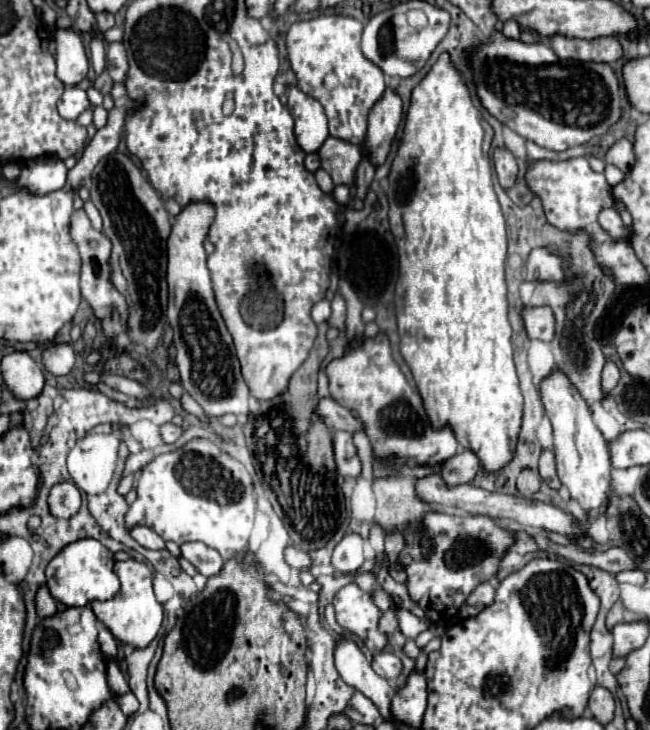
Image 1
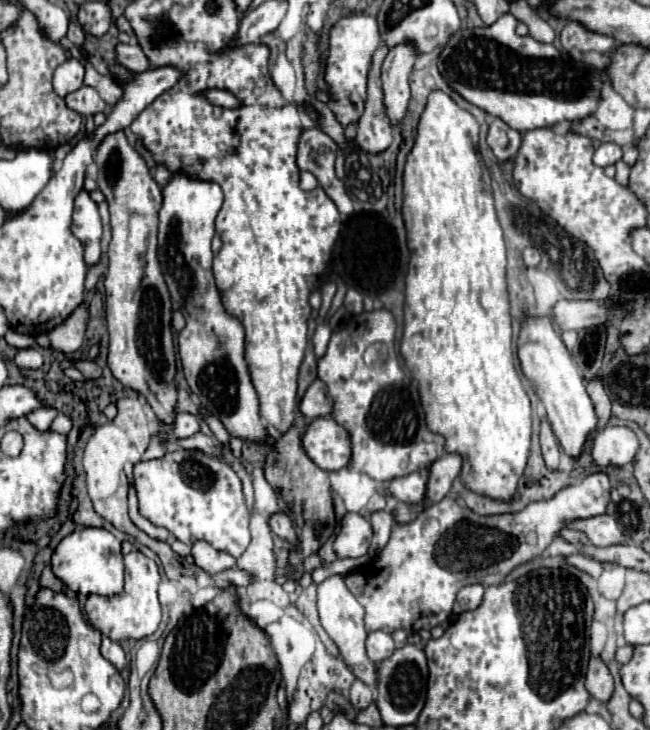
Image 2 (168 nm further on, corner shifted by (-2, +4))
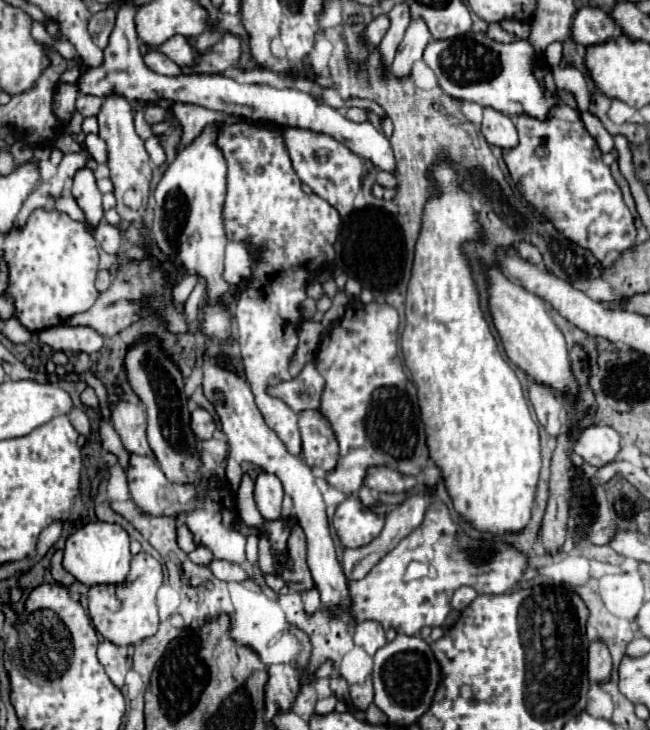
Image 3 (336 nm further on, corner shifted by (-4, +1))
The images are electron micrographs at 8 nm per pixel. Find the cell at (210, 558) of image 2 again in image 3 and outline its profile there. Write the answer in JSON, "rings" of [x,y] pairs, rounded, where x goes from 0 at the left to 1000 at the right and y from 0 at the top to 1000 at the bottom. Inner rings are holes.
{"rings":[[[326,766],[320,771],[320,779],[342,796],[375,796],[382,788],[375,785],[375,779],[366,771],[354,771],[354,768],[338,768],[338,766]]]}

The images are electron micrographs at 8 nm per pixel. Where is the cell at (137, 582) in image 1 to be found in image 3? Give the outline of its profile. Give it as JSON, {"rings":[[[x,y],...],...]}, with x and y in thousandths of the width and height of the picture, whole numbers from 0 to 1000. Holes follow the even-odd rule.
{"rings":[[[215,755],[203,763],[197,793],[185,801],[148,801],[135,810],[135,842],[148,864],[182,886],[209,884],[243,864],[240,810],[249,801],[249,774],[228,758]]]}

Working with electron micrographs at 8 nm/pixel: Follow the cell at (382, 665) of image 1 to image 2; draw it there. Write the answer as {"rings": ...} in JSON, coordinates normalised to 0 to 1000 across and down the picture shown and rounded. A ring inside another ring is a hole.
{"rings":[[[569,866],[566,874],[563,874],[563,896],[572,907],[585,907],[591,904],[594,899],[600,899],[600,893],[609,890],[609,882],[606,877],[600,874],[600,868],[594,866]]]}

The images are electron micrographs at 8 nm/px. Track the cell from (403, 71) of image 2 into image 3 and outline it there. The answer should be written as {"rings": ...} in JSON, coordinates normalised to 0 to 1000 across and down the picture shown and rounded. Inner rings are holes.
{"rings":[[[649,26],[634,29],[622,45],[622,53],[609,70],[609,81],[603,86],[603,103],[609,108],[618,108],[631,103],[631,95],[637,84],[649,81],[652,64],[662,59],[662,42]]]}

